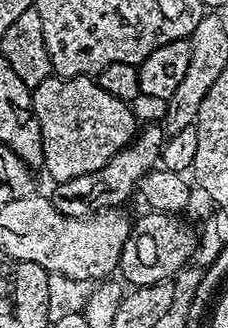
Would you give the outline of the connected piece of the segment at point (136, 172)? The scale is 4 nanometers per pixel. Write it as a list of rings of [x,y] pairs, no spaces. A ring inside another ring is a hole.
[[[160,123],[149,124],[138,131],[133,143],[128,144],[119,154],[109,159],[109,164],[103,166],[98,172],[71,179],[54,187],[51,199],[55,210],[64,216],[91,216],[104,212],[107,208],[120,209],[128,202],[129,195],[136,193],[137,183],[143,174],[160,161],[161,148],[165,144],[167,133]]]

